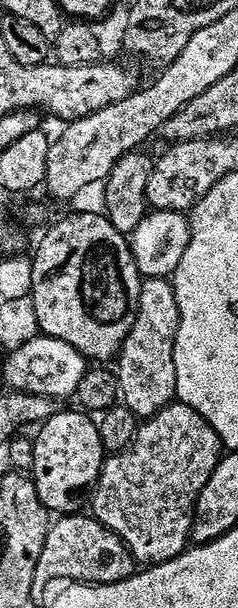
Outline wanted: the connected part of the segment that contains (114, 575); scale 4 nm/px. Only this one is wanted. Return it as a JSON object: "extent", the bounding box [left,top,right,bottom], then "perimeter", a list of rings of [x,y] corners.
{"extent":[34,514,135,588],"perimeter":[[[61,514],[50,523],[43,550],[35,562],[34,585],[45,588],[52,580],[83,584],[114,584],[126,580],[135,571],[129,548],[107,526],[89,514]]]}

